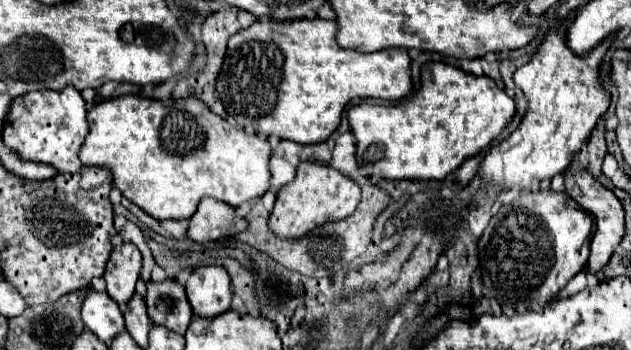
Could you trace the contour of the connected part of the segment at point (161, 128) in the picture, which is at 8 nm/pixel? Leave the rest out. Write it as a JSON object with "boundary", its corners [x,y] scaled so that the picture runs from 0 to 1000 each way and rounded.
{"boundary":[[[193,271],[158,289],[139,317],[139,363],[143,380],[124,431],[130,471],[174,477],[181,534],[250,631],[301,626],[320,563],[339,563],[368,591],[380,591],[387,574],[415,563],[428,534],[425,460],[431,431],[425,403],[365,357],[307,277],[250,289],[222,271]]]}

